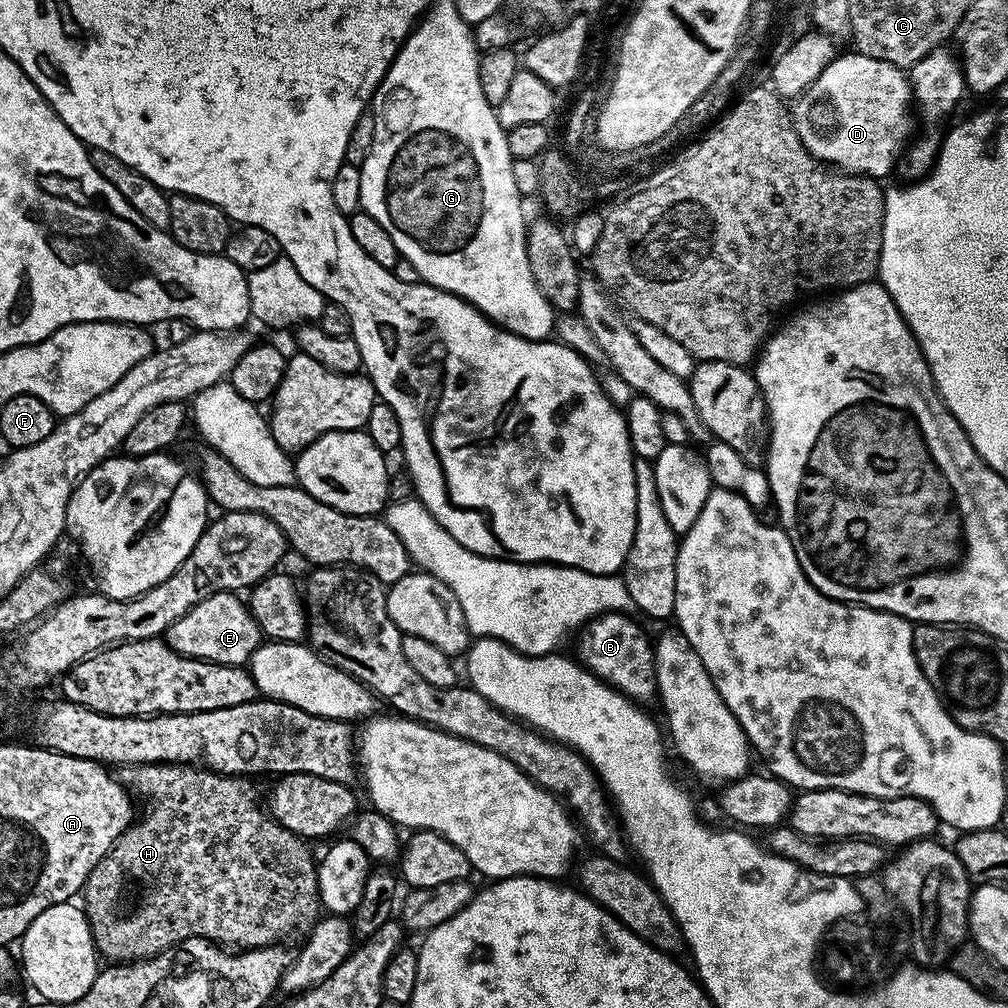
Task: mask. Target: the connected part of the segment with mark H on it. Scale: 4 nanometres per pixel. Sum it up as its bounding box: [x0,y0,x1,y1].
[82,764,322,962]

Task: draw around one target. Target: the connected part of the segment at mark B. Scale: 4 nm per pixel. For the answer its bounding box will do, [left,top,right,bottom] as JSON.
[575,612,657,702]

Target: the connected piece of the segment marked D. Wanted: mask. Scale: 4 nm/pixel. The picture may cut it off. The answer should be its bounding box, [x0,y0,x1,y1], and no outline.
[790,50,913,178]

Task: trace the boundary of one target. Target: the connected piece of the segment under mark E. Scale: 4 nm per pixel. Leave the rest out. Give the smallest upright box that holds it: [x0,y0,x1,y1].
[166,592,262,666]

